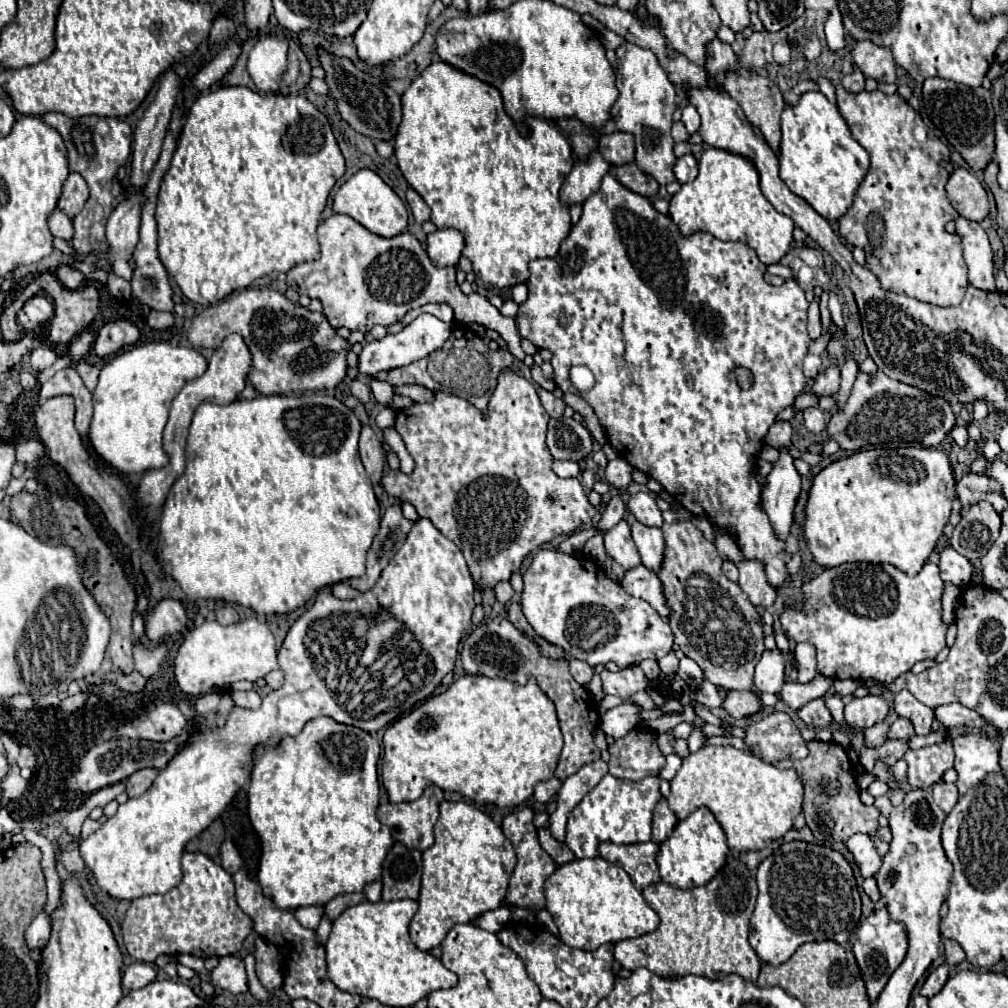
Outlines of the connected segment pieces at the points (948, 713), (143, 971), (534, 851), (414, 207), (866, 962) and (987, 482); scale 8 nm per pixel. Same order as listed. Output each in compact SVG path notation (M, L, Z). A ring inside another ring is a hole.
M959 702L937 706L935 708L935 718L945 728L963 728L963 726L967 726L967 728L985 728L987 734L1001 736L1001 732L997 728L989 726L989 722L985 722L975 710L969 710L967 706L961 706Z
M133 962L125 968L121 982L123 982L123 988L137 990L137 988L143 988L143 986L151 984L153 980L155 980L153 966L145 964L145 962Z
M521 808L517 812L507 814L503 818L503 822L501 822L503 834L511 840L513 848L517 852L517 864L515 864L515 870L513 870L513 876L511 876L511 882L509 882L509 890L507 890L505 902L515 904L515 906L525 908L525 910L539 910L539 908L545 906L543 884L545 884L545 880L557 868L557 864L553 862L553 858L541 848L541 844L537 840L537 828L533 824L533 816L535 816L535 812L531 808ZM511 828L517 828L517 830L511 834Z
M413 188L407 190L407 202L409 202L411 212L413 212L413 216L415 216L415 222L423 224L423 222L429 220L429 216L431 216L431 208L423 202L423 198L421 198Z
M885 908L875 910L869 918L865 918L859 924L855 938L853 938L853 954L855 954L855 960L859 964L869 1002L873 1004L879 998L881 990L885 988L885 982L889 980L889 976L897 970L897 966L903 962L903 958L907 954L905 926L897 926L897 922L891 922L889 914L885 914Z
M965 474L955 482L955 496L963 504L963 508L971 506L973 502L987 500L991 502L997 512L1007 508L1007 500L1001 492L1001 486L989 478L989 476L975 476L975 474Z

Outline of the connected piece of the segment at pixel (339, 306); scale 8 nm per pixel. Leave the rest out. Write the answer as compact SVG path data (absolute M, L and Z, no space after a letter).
M331 214L319 224L317 238L321 242L319 260L293 266L287 272L287 286L309 298L319 298L323 302L323 314L329 318L331 326L345 326L365 334L377 324L391 326L401 322L413 308L421 308L429 302L445 302L455 310L455 320L465 324L479 322L485 328L497 330L507 342L509 352L517 360L525 358L515 320L501 316L485 296L477 292L469 296L463 294L455 282L455 268L433 266L413 234L403 232L393 238L383 238L369 232L347 214Z

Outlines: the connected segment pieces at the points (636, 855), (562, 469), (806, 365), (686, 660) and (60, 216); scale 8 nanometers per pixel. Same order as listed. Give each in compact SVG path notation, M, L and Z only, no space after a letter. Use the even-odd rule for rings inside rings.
M603 842L599 846L599 856L609 860L611 864L615 866L621 866L629 876L633 876L635 868L639 864L647 864L655 870L655 882L659 880L659 874L657 874L657 850L659 850L659 844L653 844L653 842L645 842L645 844L611 844L611 842Z
M553 462L551 470L553 470L557 476L561 476L561 478L571 478L571 476L579 476L579 474L581 474L577 462Z
M807 354L805 362L803 362L803 374L809 382L813 382L813 378L817 378L819 370L823 368L823 360L821 356L813 356L813 354Z
M683 656L679 660L679 670L677 674L689 684L689 686L697 686L701 682L701 668L697 666L695 660L691 660L689 656Z
M55 210L49 218L49 230L53 236L57 238L63 238L63 240L69 240L73 236L73 224L69 220L67 214L63 214L61 210Z

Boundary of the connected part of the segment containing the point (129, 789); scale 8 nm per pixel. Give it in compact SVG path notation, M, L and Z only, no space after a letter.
M145 768L145 770L139 770L135 774L131 774L127 780L125 780L125 792L129 798L137 798L141 796L155 780L157 776L157 770L153 768Z

